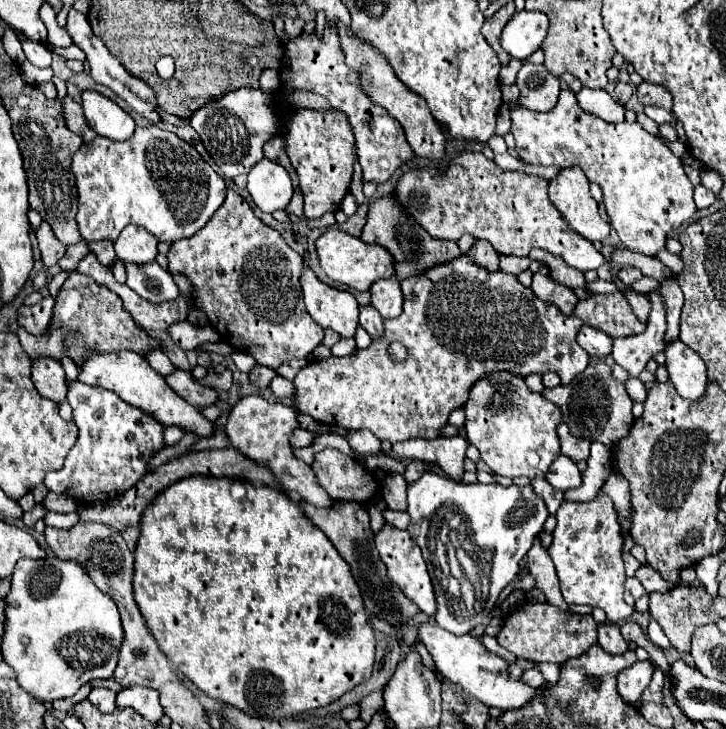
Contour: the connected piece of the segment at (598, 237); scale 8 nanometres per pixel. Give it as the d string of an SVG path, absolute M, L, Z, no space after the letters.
M579 167L563 169L551 181L549 197L577 235L589 241L603 241L609 235L611 227L601 219L597 201L589 193L589 181Z

